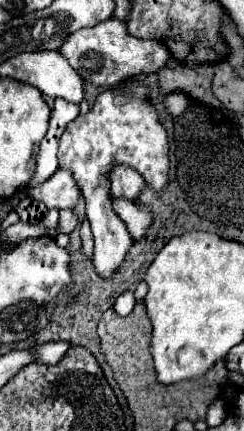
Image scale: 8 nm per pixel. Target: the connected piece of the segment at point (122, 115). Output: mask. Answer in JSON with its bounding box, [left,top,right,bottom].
[59,82,169,278]

